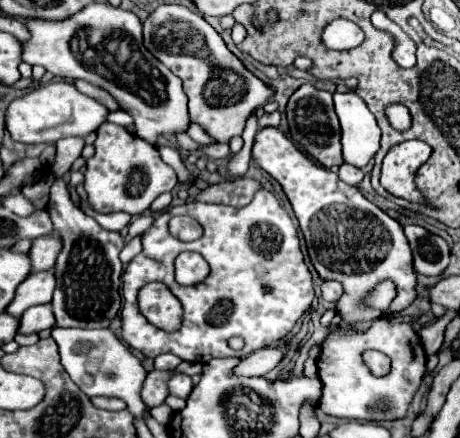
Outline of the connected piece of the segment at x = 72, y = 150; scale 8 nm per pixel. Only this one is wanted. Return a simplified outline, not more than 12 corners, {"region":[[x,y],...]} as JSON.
{"region":[[84,138],[58,140],[52,172],[62,178],[82,154]]}

